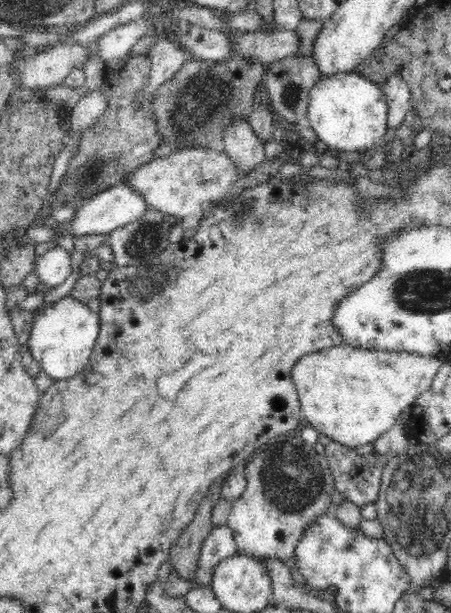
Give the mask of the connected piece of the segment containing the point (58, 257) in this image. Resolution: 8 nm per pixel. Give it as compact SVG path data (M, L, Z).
M59 245L38 256L34 272L40 283L55 287L61 285L72 272L72 256Z

